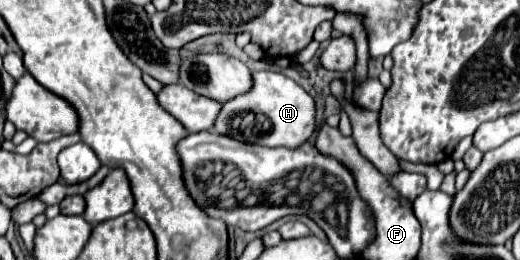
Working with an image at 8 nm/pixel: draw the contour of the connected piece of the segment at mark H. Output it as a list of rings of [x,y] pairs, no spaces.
[[[254,72],[252,92],[236,96],[222,106],[222,112],[214,124],[214,132],[268,148],[298,148],[316,134],[316,104],[302,86],[282,72]]]

